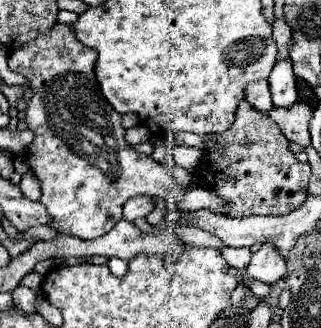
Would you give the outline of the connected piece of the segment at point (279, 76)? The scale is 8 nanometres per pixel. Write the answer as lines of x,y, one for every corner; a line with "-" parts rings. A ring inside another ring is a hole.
290,58
276,62
268,82
270,82
274,106
292,106
298,100
296,76
294,76
294,68
292,68

